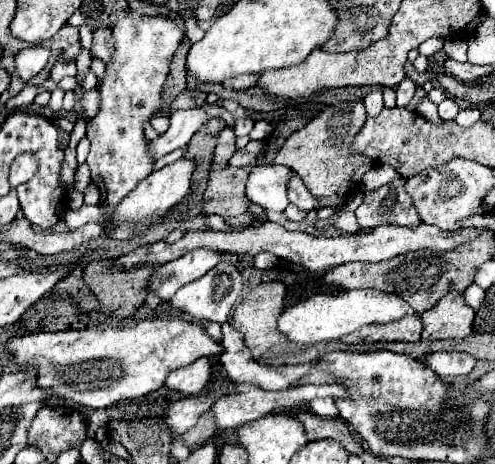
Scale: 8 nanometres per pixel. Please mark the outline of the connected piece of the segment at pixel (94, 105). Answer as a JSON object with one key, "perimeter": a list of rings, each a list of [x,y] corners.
{"perimeter":[[[86,90],[84,96],[82,96],[82,106],[86,110],[86,120],[90,120],[92,116],[96,116],[96,112],[100,108],[100,92]]]}

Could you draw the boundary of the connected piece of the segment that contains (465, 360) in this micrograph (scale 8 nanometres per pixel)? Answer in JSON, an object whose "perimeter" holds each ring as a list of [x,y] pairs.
{"perimeter":[[[436,352],[436,354],[430,354],[426,362],[436,376],[470,374],[476,366],[476,358],[466,356],[466,352]]]}

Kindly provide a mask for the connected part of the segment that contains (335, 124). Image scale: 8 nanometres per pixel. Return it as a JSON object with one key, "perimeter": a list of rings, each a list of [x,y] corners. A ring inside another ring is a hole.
{"perimeter":[[[342,102],[334,108],[322,110],[314,120],[310,120],[302,130],[294,132],[280,152],[274,158],[274,164],[290,166],[310,188],[310,192],[324,202],[324,206],[338,206],[344,198],[348,198],[354,190],[358,190],[362,176],[372,168],[372,160],[368,156],[350,154],[350,146],[354,136],[366,122],[366,110],[362,102]]]}

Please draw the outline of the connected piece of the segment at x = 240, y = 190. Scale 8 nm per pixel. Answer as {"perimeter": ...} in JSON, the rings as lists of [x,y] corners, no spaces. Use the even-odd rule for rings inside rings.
{"perimeter":[[[220,168],[210,172],[208,188],[204,192],[204,214],[220,214],[224,218],[244,214],[250,206],[246,198],[246,168]]]}

